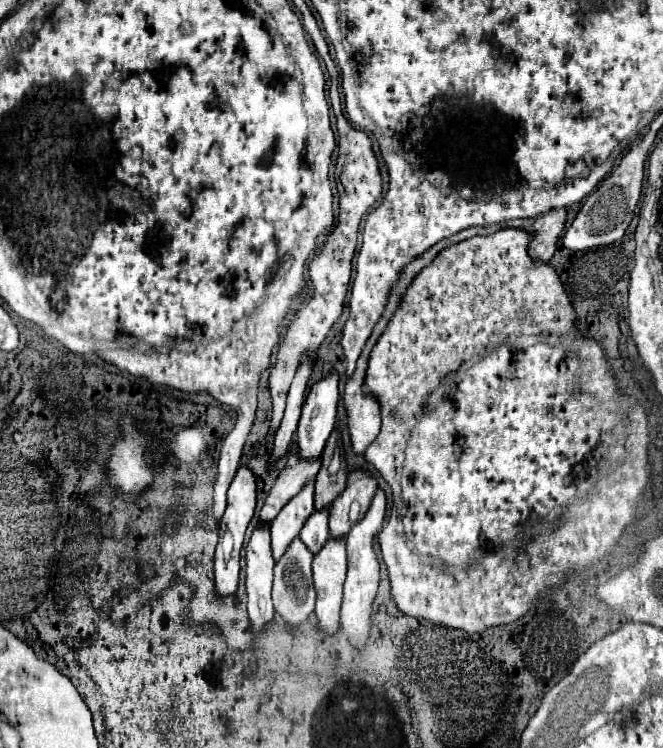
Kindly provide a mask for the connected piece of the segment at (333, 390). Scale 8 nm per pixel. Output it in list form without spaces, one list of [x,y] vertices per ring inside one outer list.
[[[331,372],[329,378],[313,384],[309,396],[303,404],[301,420],[297,426],[297,458],[299,460],[317,460],[323,454],[325,442],[335,428],[337,418],[337,372]]]

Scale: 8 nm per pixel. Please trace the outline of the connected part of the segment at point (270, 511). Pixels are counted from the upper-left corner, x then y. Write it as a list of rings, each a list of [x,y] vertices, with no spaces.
[[[319,460],[317,462],[293,462],[291,466],[281,470],[281,474],[275,480],[275,486],[271,488],[271,492],[265,500],[265,506],[259,512],[257,526],[271,524],[271,520],[281,512],[281,508],[293,496],[297,496],[309,480],[313,480],[317,476],[319,464],[321,464]]]

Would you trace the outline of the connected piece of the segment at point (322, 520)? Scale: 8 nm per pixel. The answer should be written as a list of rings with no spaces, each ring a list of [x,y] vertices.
[[[315,510],[309,520],[305,522],[299,538],[305,542],[305,546],[309,548],[311,554],[317,554],[329,540],[329,526],[327,526],[327,520],[329,520],[329,510]]]

